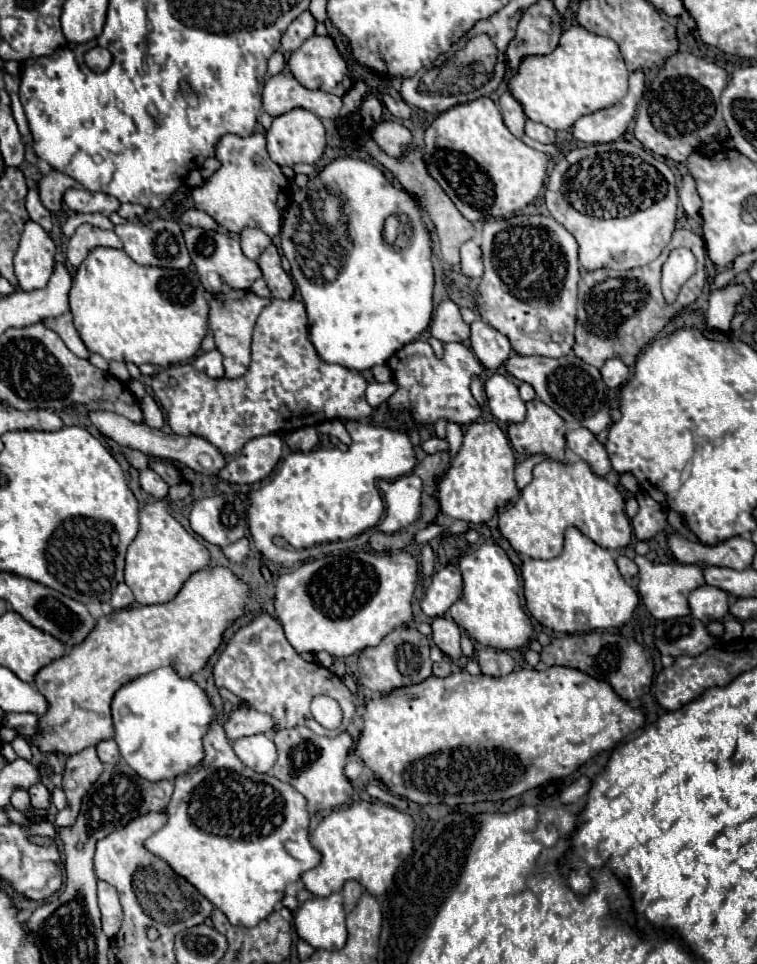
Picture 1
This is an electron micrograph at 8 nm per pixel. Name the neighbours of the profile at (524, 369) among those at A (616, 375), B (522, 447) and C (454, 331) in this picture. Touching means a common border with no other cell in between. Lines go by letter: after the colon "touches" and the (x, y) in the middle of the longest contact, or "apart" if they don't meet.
A: touches (602, 379)
B: touches (552, 409)
C: apart

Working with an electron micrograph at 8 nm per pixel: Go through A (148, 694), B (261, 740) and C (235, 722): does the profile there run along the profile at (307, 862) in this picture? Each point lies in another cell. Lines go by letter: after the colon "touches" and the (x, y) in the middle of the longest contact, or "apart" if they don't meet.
A: touches (202, 749)
B: touches (244, 763)
C: touches (226, 734)

